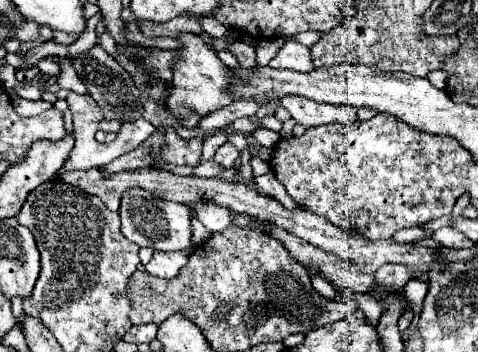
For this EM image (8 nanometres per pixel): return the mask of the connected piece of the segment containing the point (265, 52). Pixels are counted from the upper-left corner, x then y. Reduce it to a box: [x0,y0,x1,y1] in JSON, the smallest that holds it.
[257,38,287,66]

